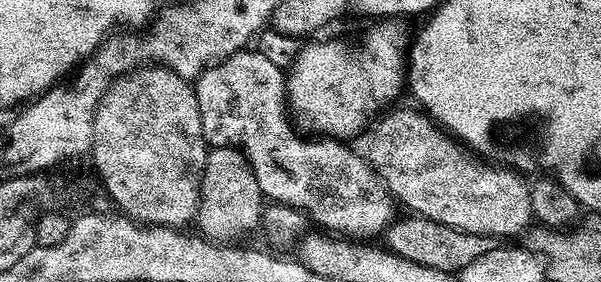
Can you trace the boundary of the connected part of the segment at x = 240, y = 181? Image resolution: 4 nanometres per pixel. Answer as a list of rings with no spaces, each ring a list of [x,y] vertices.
[[[212,148],[205,158],[201,174],[200,202],[194,219],[200,227],[199,235],[209,242],[240,240],[248,231],[259,229],[262,197],[258,178],[244,159],[244,153],[235,148]]]

